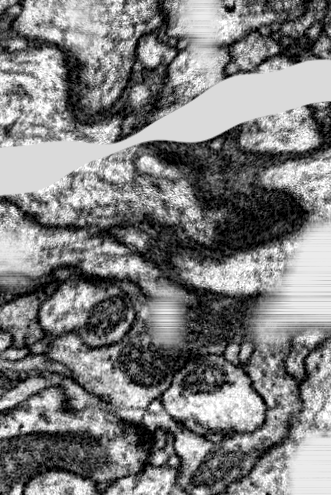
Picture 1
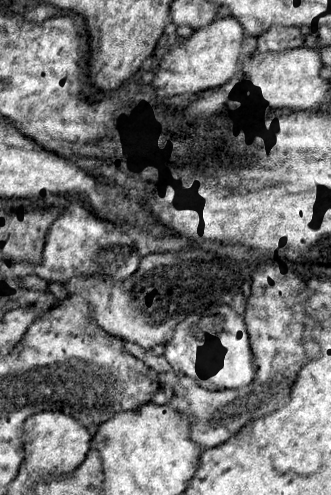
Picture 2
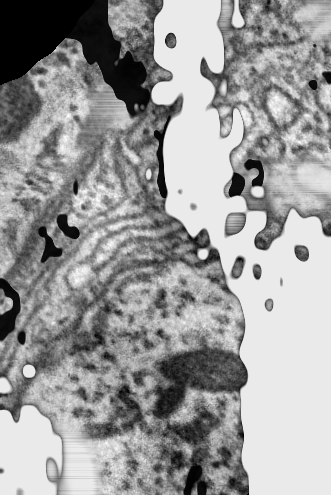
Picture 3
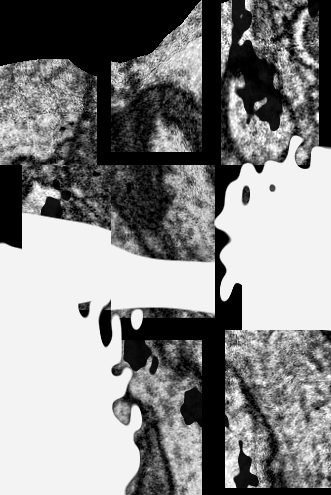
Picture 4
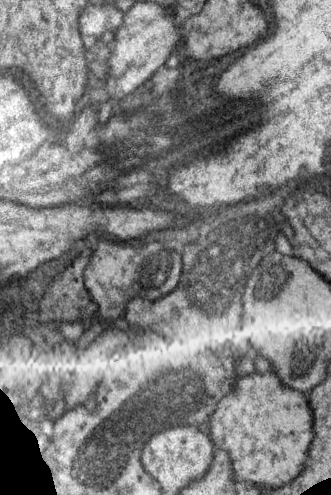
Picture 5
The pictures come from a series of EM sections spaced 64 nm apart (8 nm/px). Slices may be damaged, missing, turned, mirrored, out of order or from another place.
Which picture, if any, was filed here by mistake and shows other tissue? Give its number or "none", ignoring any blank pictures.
3

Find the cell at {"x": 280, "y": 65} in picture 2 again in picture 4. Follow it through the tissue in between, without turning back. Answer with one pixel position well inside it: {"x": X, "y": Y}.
{"x": 260, "y": 127}

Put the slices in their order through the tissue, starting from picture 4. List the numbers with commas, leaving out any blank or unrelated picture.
4, 1, 5, 2

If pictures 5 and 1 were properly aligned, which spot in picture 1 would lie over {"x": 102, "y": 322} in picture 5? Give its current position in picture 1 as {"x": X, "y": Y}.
{"x": 37, "y": 347}

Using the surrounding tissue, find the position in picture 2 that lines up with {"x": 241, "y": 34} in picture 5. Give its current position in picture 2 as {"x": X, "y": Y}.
{"x": 304, "y": 98}

